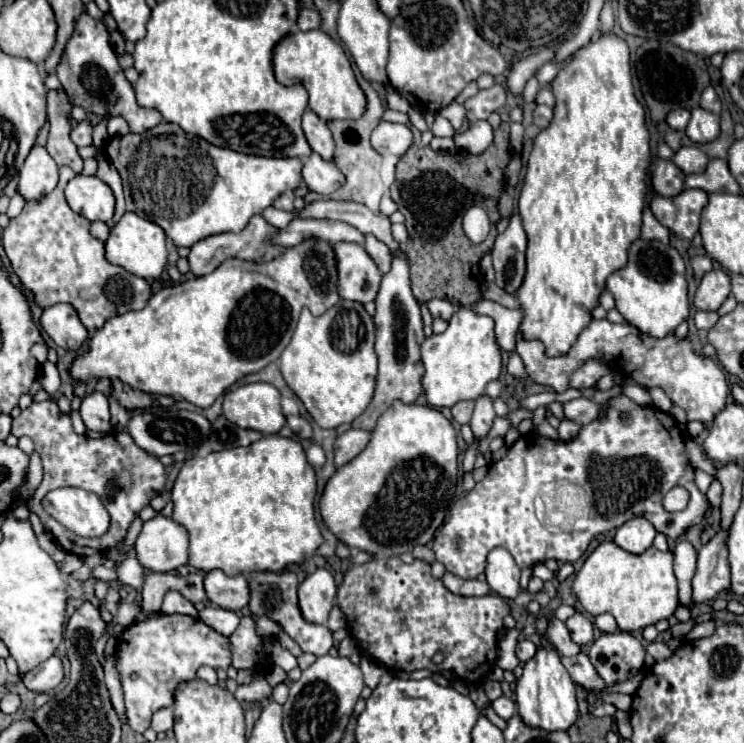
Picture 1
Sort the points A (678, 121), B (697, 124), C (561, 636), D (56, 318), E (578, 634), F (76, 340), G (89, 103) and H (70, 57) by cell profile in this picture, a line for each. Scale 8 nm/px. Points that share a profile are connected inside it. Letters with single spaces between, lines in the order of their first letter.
A
B
C
D F
E
G H

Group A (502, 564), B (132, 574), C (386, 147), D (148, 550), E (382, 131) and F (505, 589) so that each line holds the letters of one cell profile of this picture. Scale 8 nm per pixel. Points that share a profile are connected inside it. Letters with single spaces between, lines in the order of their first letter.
A F
B
C E
D

